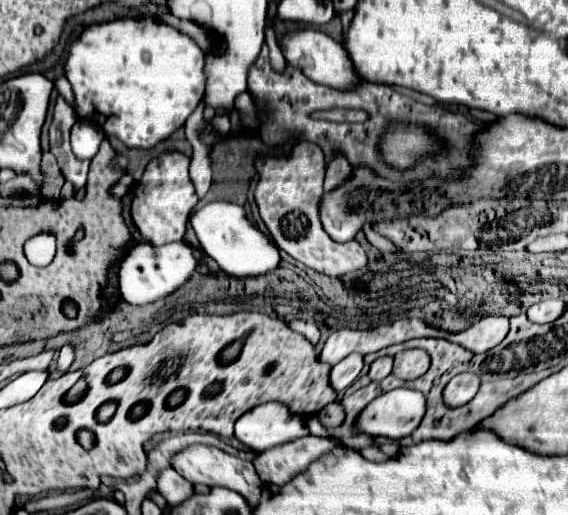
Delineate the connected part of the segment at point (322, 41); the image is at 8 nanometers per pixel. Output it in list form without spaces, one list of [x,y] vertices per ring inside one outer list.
[[[318,29],[290,31],[278,41],[278,45],[282,49],[282,55],[284,55],[286,63],[300,69],[308,79],[312,79],[316,83],[324,83],[328,87],[338,87],[338,89],[348,89],[348,87],[352,87],[360,81],[358,75],[354,73],[352,61],[346,55],[344,47],[338,41],[334,41],[332,37],[328,37],[326,33],[318,31]]]

